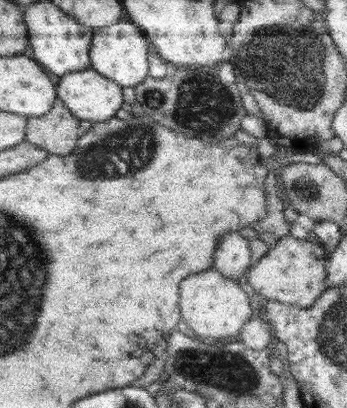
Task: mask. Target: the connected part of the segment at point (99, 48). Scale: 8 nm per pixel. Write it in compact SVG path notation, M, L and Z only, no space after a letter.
M119 23L109 27L95 28L94 45L92 49L92 67L99 73L106 75L113 81L117 81L123 88L136 89L149 78L149 51L151 43L145 37L145 31L135 23Z

